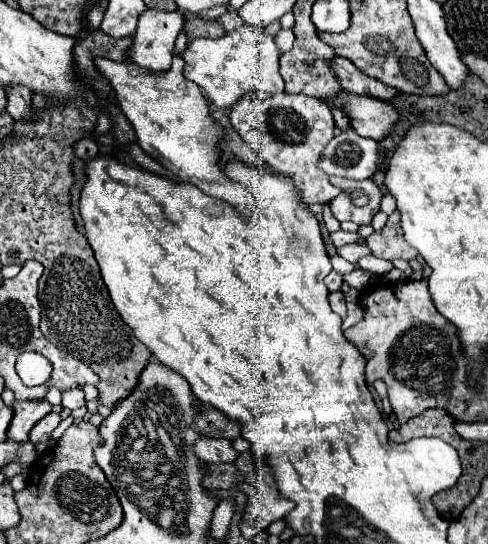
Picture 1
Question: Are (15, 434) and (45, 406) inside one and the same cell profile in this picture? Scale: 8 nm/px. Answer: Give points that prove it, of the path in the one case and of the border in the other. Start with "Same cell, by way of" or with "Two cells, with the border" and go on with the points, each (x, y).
Same cell, by way of (31, 416)

